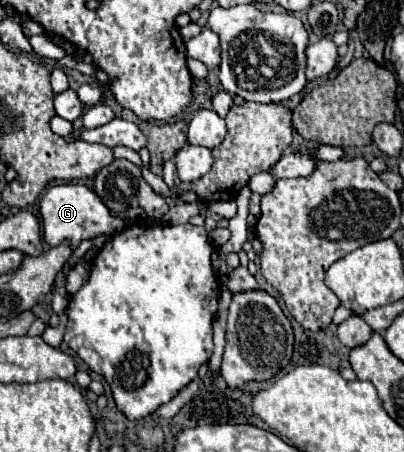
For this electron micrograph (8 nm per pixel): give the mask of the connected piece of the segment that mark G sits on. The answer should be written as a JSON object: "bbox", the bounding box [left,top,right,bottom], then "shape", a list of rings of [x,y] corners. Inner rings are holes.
{"bbox":[39,184,125,250],"shape":[[[59,184],[49,188],[39,202],[39,212],[43,218],[43,240],[47,246],[59,246],[67,242],[75,250],[85,238],[93,238],[97,234],[111,236],[125,226],[121,218],[111,216],[109,208],[91,188],[81,184]]]}

